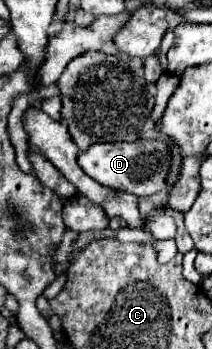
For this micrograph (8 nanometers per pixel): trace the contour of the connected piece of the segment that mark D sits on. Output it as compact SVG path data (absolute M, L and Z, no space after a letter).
M138 139L134 143L96 143L78 155L78 165L100 185L138 197L148 197L168 187L166 179L170 173L170 161L170 147L160 139Z

